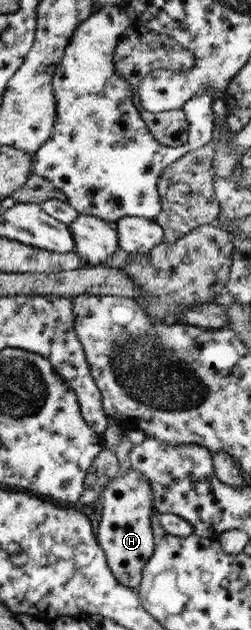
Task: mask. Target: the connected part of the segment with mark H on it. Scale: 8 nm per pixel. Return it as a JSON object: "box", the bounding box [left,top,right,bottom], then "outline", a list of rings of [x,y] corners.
{"box":[97,469,156,589],"outline":[[[130,469],[121,472],[118,477],[112,478],[100,491],[102,499],[102,516],[98,523],[97,541],[105,551],[109,567],[117,579],[126,587],[137,589],[144,577],[145,566],[148,565],[156,549],[156,537],[152,530],[152,513],[154,513],[153,484],[139,471]]]}

